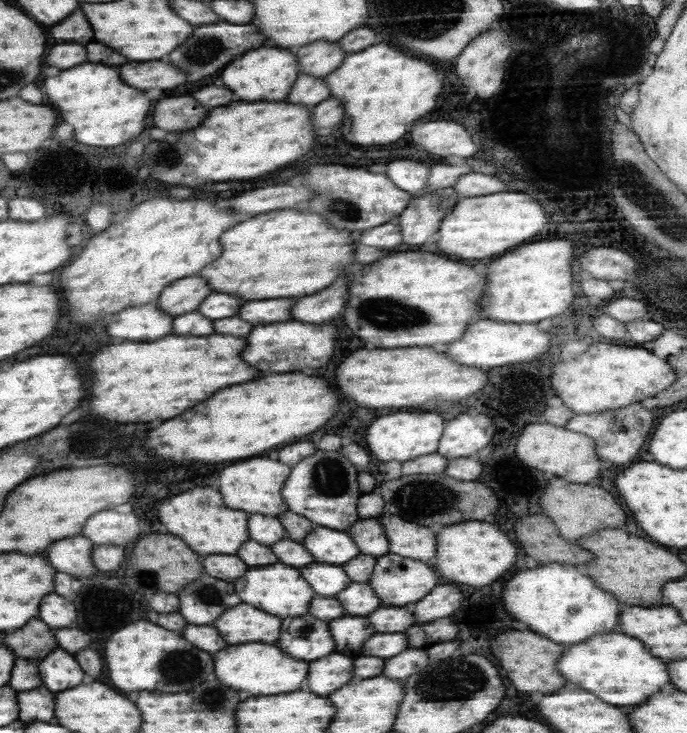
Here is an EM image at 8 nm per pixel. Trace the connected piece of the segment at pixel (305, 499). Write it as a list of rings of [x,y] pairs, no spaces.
[[[318,450],[316,454],[304,458],[292,468],[292,478],[284,482],[284,502],[288,511],[298,513],[316,525],[332,530],[346,531],[360,520],[358,515],[359,498],[362,496],[359,486],[359,471],[350,460],[340,452]]]

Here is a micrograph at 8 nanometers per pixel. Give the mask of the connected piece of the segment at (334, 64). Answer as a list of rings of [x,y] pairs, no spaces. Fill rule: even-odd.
[[[314,42],[312,46],[300,48],[296,56],[300,58],[300,70],[304,70],[304,74],[324,78],[342,64],[346,54],[338,44]]]

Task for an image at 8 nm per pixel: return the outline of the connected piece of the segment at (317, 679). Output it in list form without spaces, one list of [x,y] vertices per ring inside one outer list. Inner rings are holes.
[[[330,654],[316,660],[308,668],[308,690],[320,696],[328,696],[346,682],[352,680],[352,657],[344,654]]]

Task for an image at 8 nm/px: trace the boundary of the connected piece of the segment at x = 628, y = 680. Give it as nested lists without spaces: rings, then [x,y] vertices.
[[[620,632],[598,634],[596,638],[588,638],[588,642],[570,648],[566,646],[564,658],[560,658],[560,674],[564,674],[570,684],[594,692],[598,698],[604,698],[604,702],[612,702],[614,706],[640,704],[670,682],[664,662],[648,654],[640,640]]]

